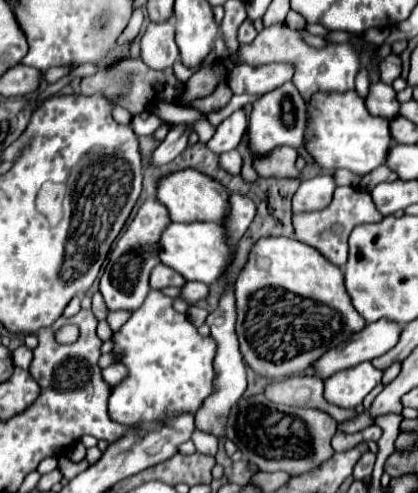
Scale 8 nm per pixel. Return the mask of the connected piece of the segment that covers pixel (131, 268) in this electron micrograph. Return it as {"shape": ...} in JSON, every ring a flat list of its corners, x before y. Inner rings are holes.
{"shape":[[148,199,136,213,136,217,132,219,132,223,128,225,126,233,118,239,116,247,112,249,110,257,108,257,108,265,100,277,100,293,106,301,106,307,110,311,136,311,142,301,146,299,150,285,148,285,148,277,150,271,154,269,154,265,158,265,158,241,162,235,162,229,170,223,166,207,162,207,156,199]]}

